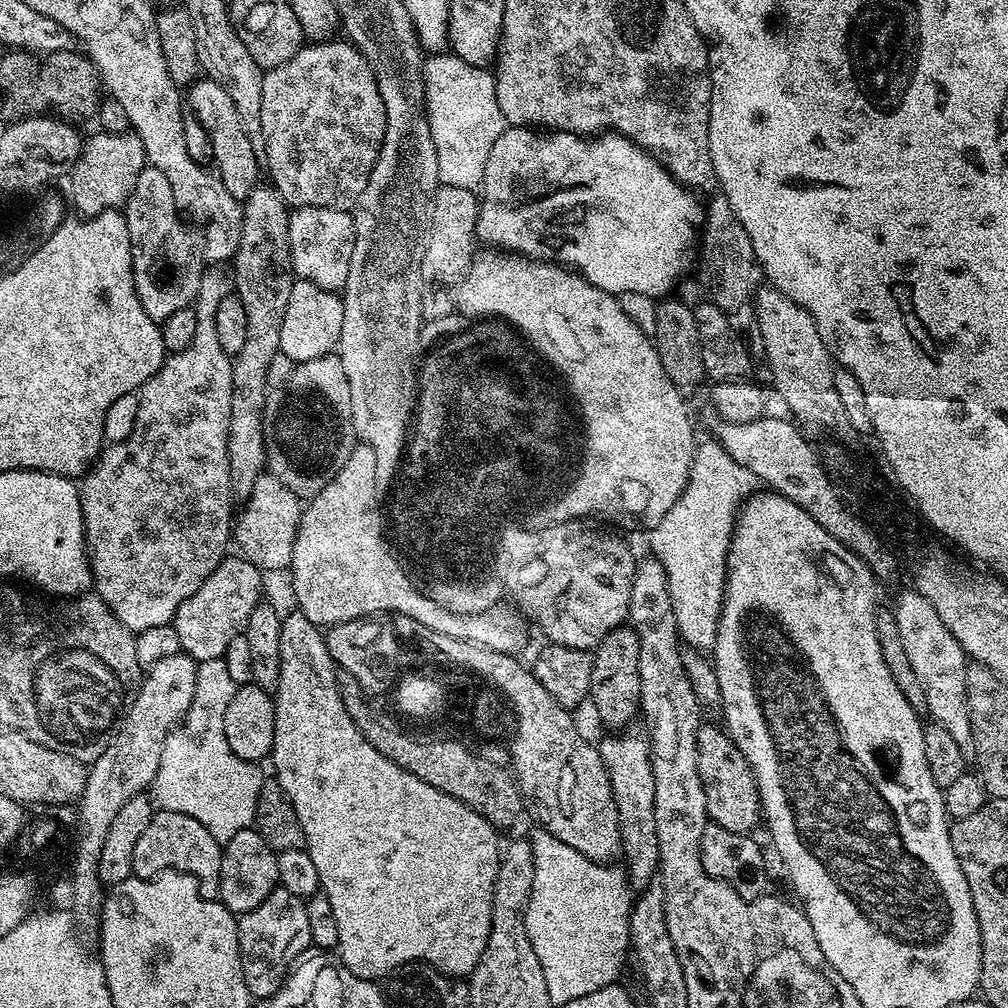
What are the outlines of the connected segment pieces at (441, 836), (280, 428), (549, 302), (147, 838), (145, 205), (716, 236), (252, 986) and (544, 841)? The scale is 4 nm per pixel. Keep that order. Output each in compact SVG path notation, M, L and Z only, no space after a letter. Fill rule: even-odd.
M292 610L292 613L286 615L280 621L280 655L278 657L280 663L280 673L276 676L276 692L274 688L274 699L276 702L276 721L274 722L274 738L273 746L270 753L270 761L272 760L272 768L274 778L282 786L282 790L286 794L286 798L290 798L290 802L294 806L294 814L298 814L298 822L302 822L302 834L304 835L304 848L307 849L311 861L314 862L314 870L318 870L318 878L320 879L319 891L326 894L326 898L330 898L330 906L334 910L334 919L338 921L338 959L351 970L355 976L363 980L371 980L373 982L383 981L392 975L402 964L410 964L413 962L423 962L431 967L436 968L440 972L446 973L448 976L457 978L471 977L474 966L478 966L478 958L482 958L482 950L486 950L486 938L490 938L490 918L492 917L492 903L494 902L494 882L498 878L498 870L500 869L500 857L502 855L502 840L498 837L497 829L493 828L490 822L486 822L486 818L482 818L474 810L470 810L470 806L466 806L462 802L458 802L458 798L450 798L450 794L442 794L442 790L434 790L434 786L430 786L430 782L422 782L422 778L414 778L414 774L410 774L406 770L402 770L402 766L395 765L390 758L384 757L367 741L366 737L359 732L359 723L352 722L352 716L348 713L348 708L344 705L344 700L340 697L340 692L336 689L336 676L338 677L338 669L330 658L330 650L326 650L326 642L324 641L324 632L314 622L310 622L310 618L306 618L299 610Z
M329 354L296 364L288 380L267 393L262 415L267 471L301 501L307 502L317 496L332 481L334 474L346 466L346 458L350 458L354 447L354 433L350 414L350 378L346 378L346 369L342 367L339 355Z
M507 250L492 251L496 252L484 252L476 261L473 259L467 265L467 269L459 281L461 284L456 288L457 310L464 316L497 318L518 333L522 328L528 328L528 336L532 336L532 340L536 340L536 344L540 344L540 348L544 348L542 360L540 360L540 350L536 348L536 364L542 366L543 370L556 370L556 376L562 376L562 374L558 374L558 370L564 368L564 372L568 372L568 376L572 376L572 384L576 384L576 392L580 392L580 400L584 400L584 412L588 412L588 464L584 464L584 476L580 476L580 484L576 484L576 488L572 488L572 492L568 492L568 496L564 496L564 500L560 500L560 504L556 504L556 508L549 509L552 517L561 520L565 517L580 515L580 513L598 512L600 515L611 516L617 529L620 530L624 530L624 528L651 530L654 526L658 526L658 522L662 522L666 510L670 510L670 506L674 506L674 502L678 502L678 498L690 478L690 466L696 453L698 437L692 433L692 424L688 421L688 408L684 405L685 397L680 389L674 386L674 382L670 382L649 333L645 329L643 332L628 317L627 310L616 301L619 299L613 293L598 290L598 286L594 286L590 281L584 279L580 273L573 272L555 262L529 260L526 256L513 254Z
M157 811L150 826L142 830L142 838L134 842L132 855L132 876L150 880L159 872L185 872L194 877L207 900L217 899L219 890L219 871L222 865L222 845L210 838L210 830L202 826L190 814Z
M145 166L134 182L134 190L122 209L126 230L130 230L130 254L134 270L134 290L142 310L154 321L170 318L174 310L189 307L198 294L198 286L205 279L198 244L192 241L183 224L182 213L174 202L174 190L166 182L162 170Z
M705 211L702 225L702 248L704 244L704 272L708 275L708 292L711 303L717 304L723 312L735 314L753 295L752 271L757 271L754 246L750 246L750 234L742 230L742 222L733 212Z
M277 886L256 909L241 915L237 919L236 929L244 981L256 998L273 996L312 944L304 900L281 886Z
M543 826L530 836L534 854L534 882L532 893L526 906L526 934L534 954L542 965L542 975L546 977L546 991L554 1006L574 1002L574 998L586 998L606 986L617 983L624 968L624 955L630 952L630 918L633 893L625 873L608 864L591 860L587 851L566 846Z

